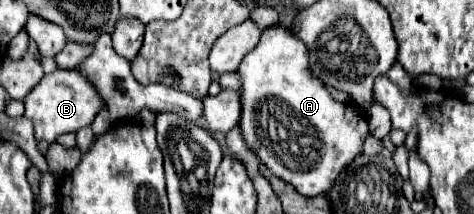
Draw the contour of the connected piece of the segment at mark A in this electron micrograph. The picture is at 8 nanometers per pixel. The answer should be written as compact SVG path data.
M269 26L261 32L261 38L253 52L245 54L243 62L239 64L237 76L241 80L239 130L243 134L245 144L277 178L293 184L299 194L325 194L325 190L333 186L333 178L337 178L337 174L347 166L347 162L361 154L363 138L369 134L365 114L361 114L355 106L341 104L331 98L323 82L311 76L307 46L283 26Z

